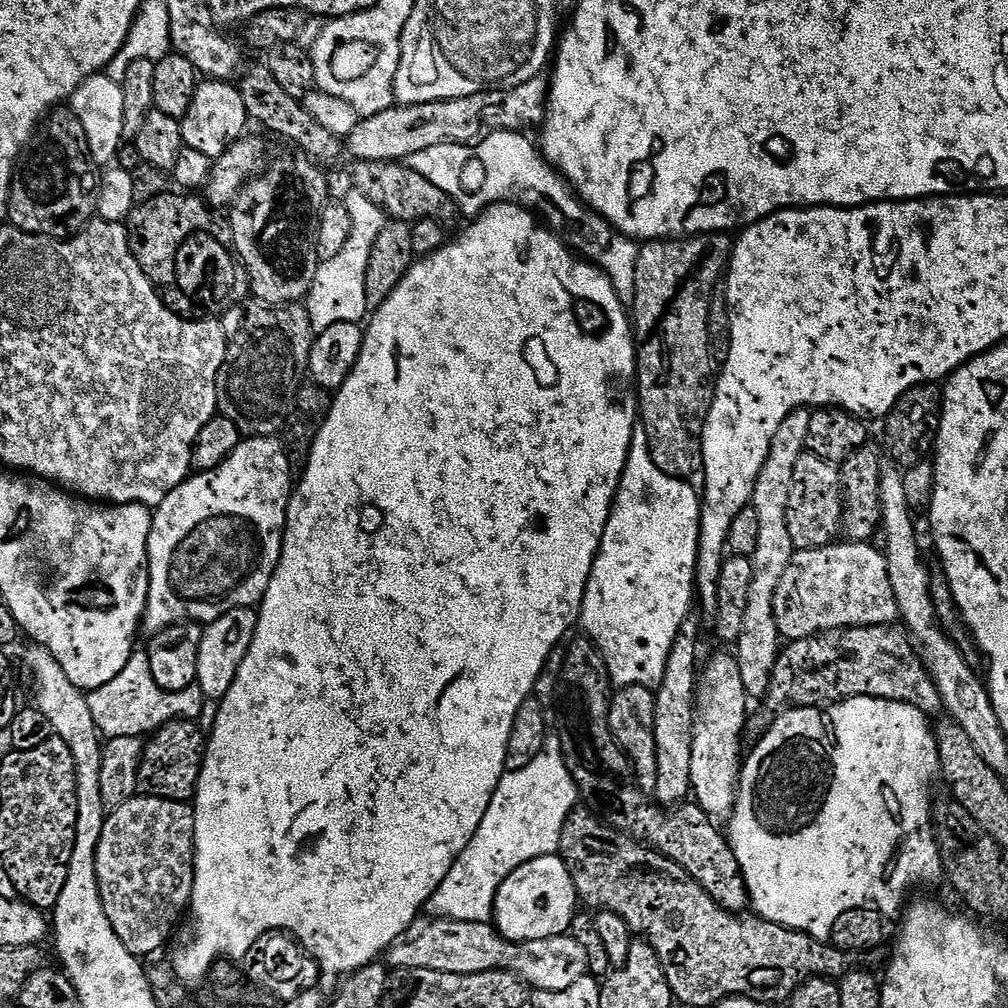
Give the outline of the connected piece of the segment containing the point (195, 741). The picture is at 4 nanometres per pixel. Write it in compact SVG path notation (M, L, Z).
M177 719L155 731L147 741L140 763L139 791L146 796L163 800L191 801L196 794L196 784L204 765L206 751L205 733L200 733L199 723Z

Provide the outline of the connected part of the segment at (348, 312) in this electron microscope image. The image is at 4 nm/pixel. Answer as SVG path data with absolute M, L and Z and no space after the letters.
M350 228L348 241L341 252L333 260L325 260L317 267L316 277L306 298L308 320L317 333L324 332L335 324L360 324L369 315L366 266L370 262L370 250L380 230L381 228Z

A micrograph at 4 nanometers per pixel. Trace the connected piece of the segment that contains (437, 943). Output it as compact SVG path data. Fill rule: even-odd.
M417 918L388 949L386 960L392 968L425 968L442 970L446 974L475 976L480 972L515 973L529 989L554 992L567 990L580 978L589 975L588 952L569 934L518 944L501 936L491 923L424 919Z

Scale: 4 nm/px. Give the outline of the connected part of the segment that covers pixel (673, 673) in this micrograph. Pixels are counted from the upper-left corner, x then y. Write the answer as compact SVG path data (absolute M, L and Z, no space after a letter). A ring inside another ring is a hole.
M694 616L684 620L678 637L667 658L662 682L656 688L654 738L655 754L658 758L658 774L652 789L655 801L664 808L683 803L691 793L690 760L694 735L695 695L698 679L698 642L700 626Z

